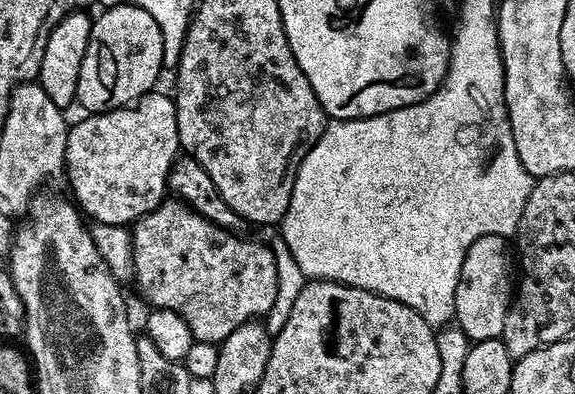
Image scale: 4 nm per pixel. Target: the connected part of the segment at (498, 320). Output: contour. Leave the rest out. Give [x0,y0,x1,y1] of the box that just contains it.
[454,234,516,343]

